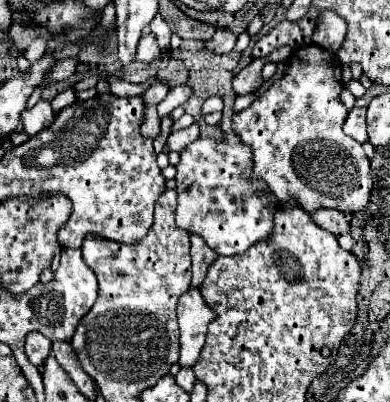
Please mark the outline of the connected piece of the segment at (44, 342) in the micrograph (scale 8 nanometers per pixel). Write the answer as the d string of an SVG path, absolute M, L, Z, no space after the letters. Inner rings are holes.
M31 333L25 337L25 355L33 365L37 367L43 365L45 359L49 357L49 349L51 349L51 341L41 333Z

